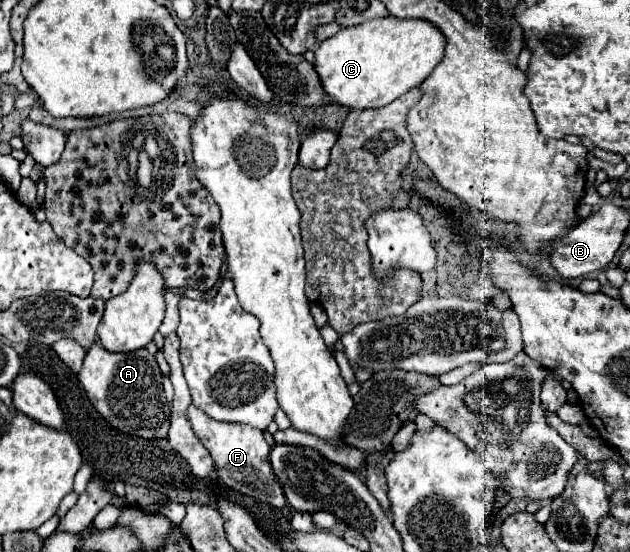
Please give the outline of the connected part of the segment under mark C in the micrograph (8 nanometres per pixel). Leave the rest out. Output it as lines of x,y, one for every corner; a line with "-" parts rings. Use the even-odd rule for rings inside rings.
379,17
317,43
315,69
325,93
351,109
375,109
389,105
403,93
421,85
445,57
445,35
425,19

